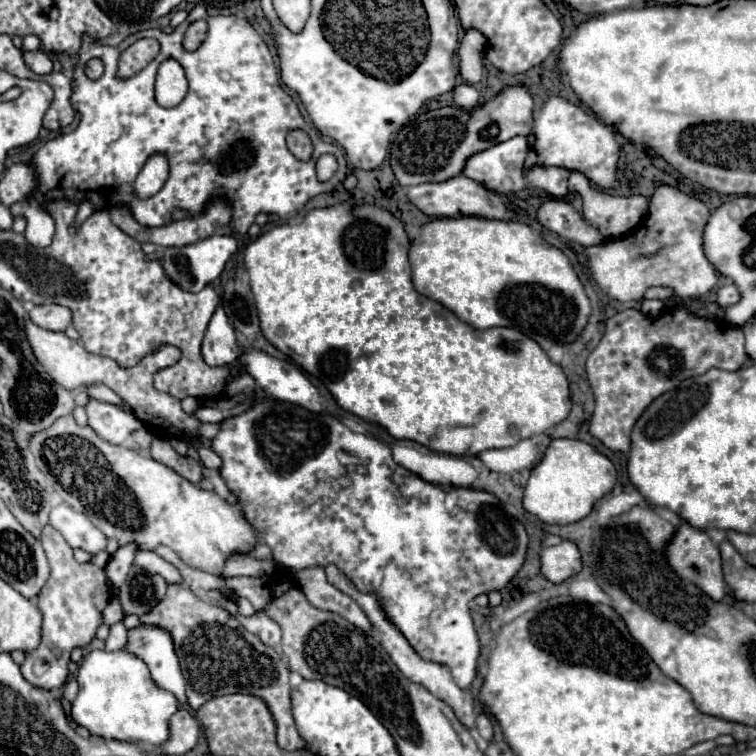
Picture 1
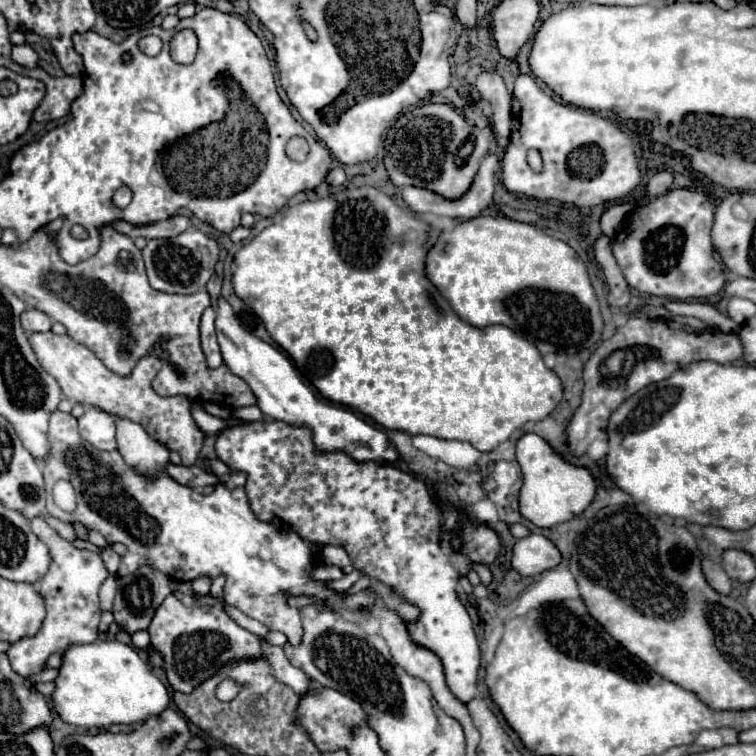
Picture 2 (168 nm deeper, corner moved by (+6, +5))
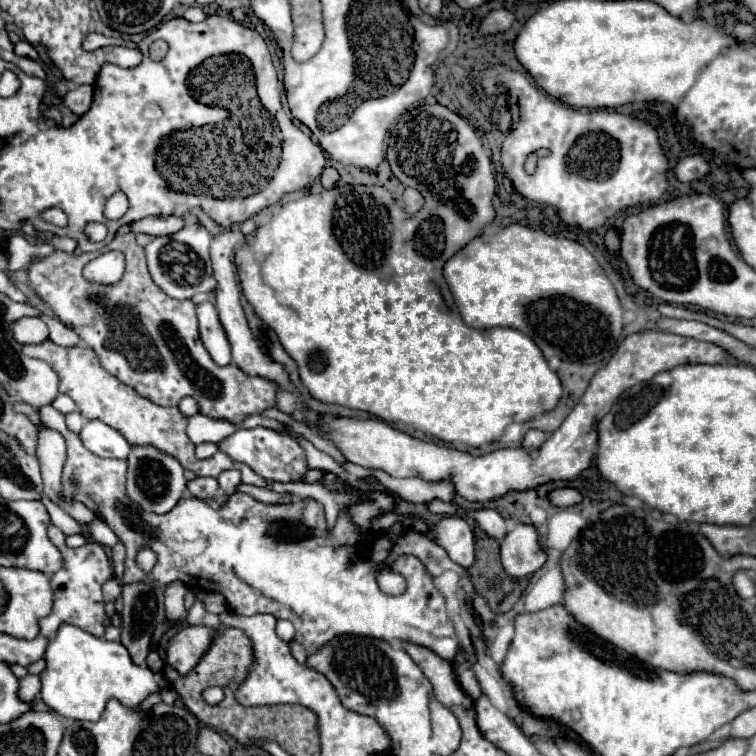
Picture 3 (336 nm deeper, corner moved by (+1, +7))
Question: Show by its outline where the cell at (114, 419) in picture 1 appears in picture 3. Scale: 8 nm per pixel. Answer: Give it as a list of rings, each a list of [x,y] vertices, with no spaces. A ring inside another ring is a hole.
[[[89,420],[81,434],[79,434],[83,446],[101,456],[101,458],[119,458],[125,460],[129,456],[129,442],[111,426],[99,422],[99,420]]]

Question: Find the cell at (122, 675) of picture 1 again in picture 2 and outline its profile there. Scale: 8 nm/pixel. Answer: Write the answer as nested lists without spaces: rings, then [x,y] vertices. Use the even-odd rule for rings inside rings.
[[[118,640],[74,644],[66,650],[52,694],[56,712],[66,724],[78,728],[100,728],[112,724],[140,724],[150,714],[162,714],[168,708],[170,696],[166,686],[154,676],[150,666],[138,652]]]

